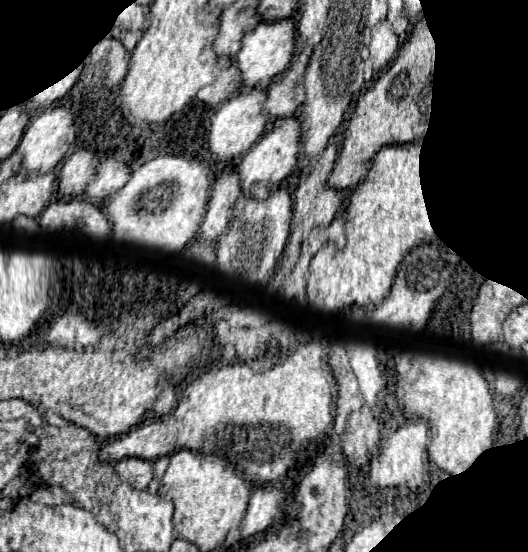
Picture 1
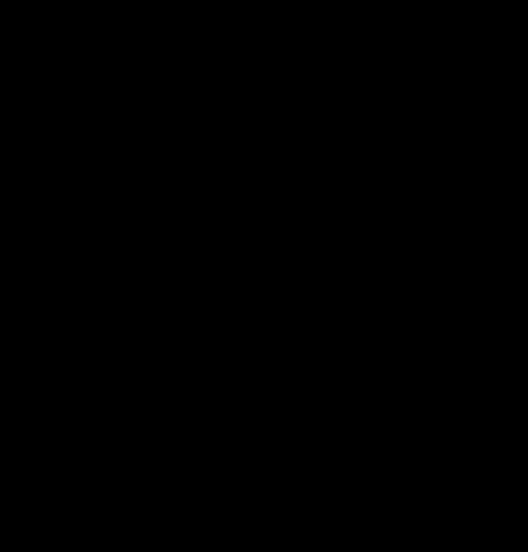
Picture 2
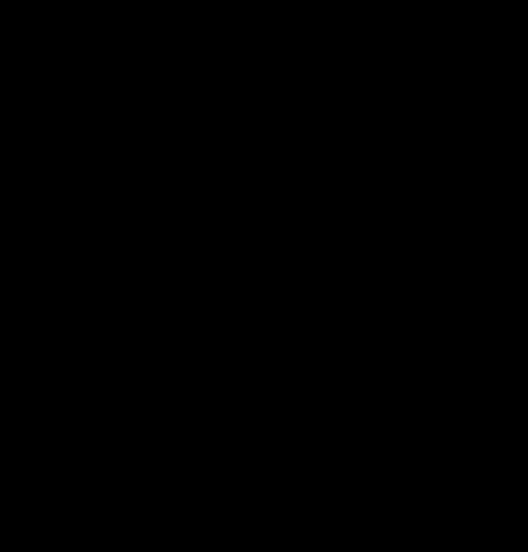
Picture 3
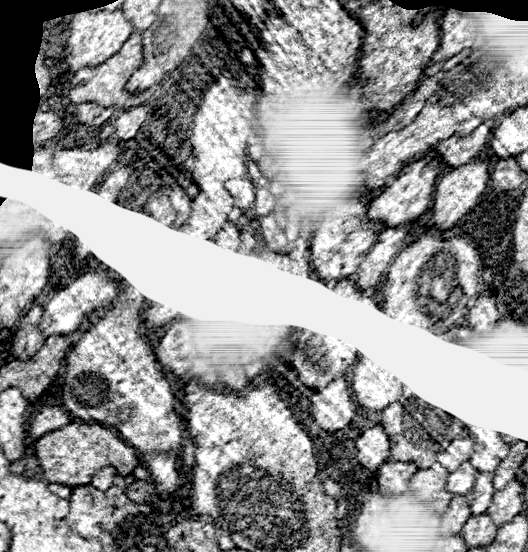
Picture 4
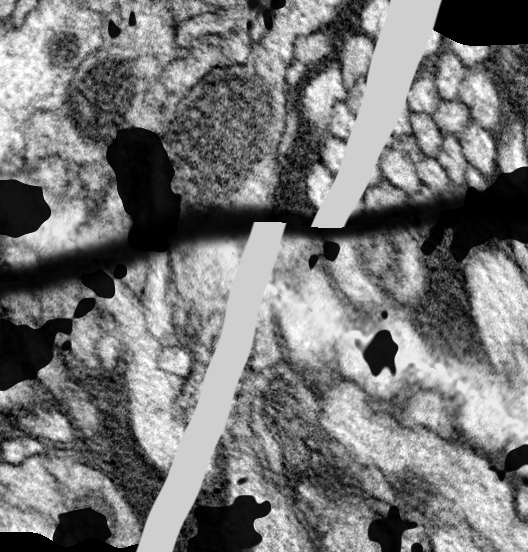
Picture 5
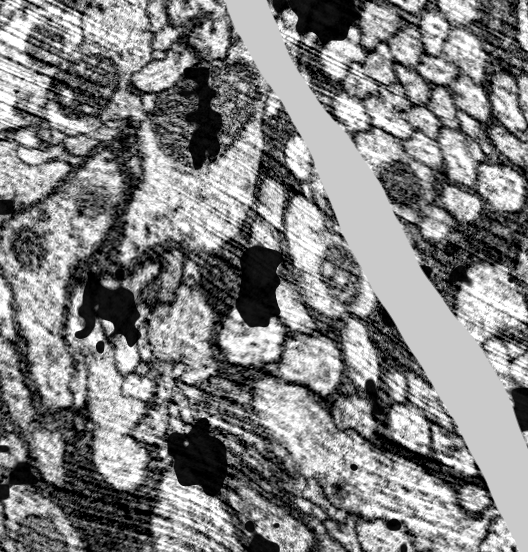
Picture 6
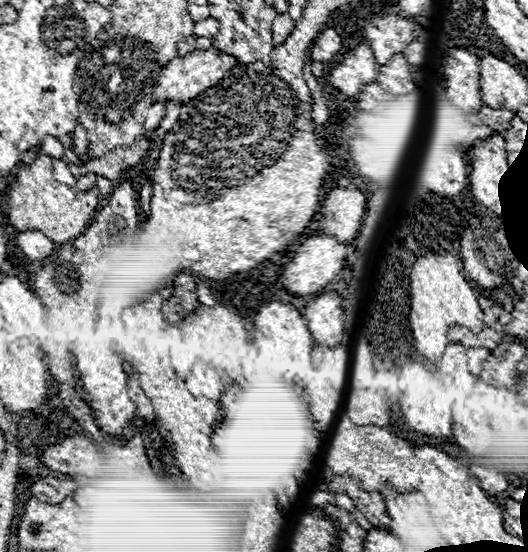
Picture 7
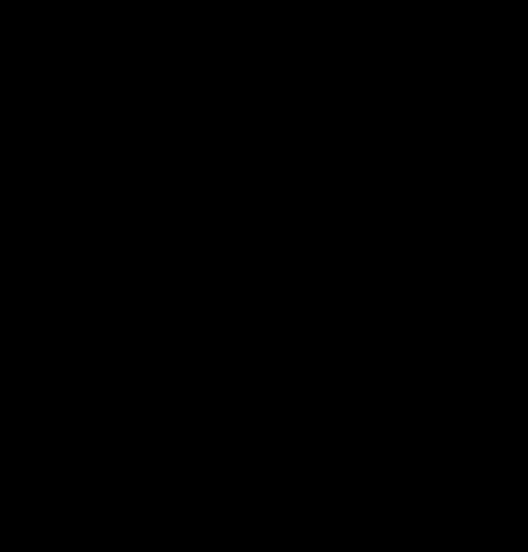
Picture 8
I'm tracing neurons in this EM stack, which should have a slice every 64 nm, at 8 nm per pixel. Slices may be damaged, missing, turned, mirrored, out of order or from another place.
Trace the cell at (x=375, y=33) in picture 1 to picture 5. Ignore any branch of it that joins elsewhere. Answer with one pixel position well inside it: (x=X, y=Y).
(x=407, y=539)

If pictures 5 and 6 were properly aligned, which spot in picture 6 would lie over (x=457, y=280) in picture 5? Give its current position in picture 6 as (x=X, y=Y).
(x=451, y=290)

